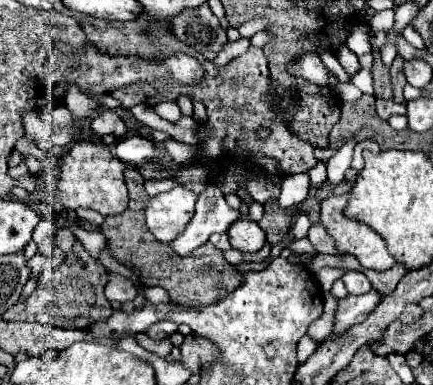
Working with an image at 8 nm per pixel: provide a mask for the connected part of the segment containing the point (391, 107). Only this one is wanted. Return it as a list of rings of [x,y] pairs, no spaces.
[[[377,98],[377,114],[379,114],[379,118],[384,121],[389,120],[389,116],[393,116],[393,114],[405,114],[405,110],[403,110],[403,104],[399,104],[399,102],[395,102],[395,100],[379,100]]]

